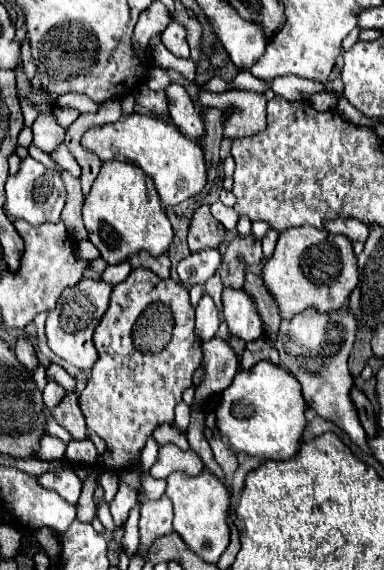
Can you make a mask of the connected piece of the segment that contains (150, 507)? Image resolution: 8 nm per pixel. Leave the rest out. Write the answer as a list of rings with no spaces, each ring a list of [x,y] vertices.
[[[164,495],[158,501],[146,501],[140,507],[140,545],[136,553],[148,553],[152,543],[162,537],[172,533],[172,503]]]

